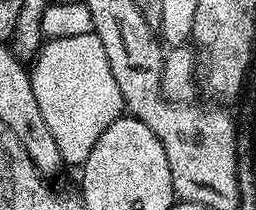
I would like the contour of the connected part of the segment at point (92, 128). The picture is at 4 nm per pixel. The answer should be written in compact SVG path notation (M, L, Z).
M93 32L82 36L49 39L33 59L30 83L32 92L36 92L36 104L40 104L44 124L48 124L56 140L56 148L60 148L63 163L67 167L81 168L88 160L88 155L92 153L92 148L96 148L96 140L104 136L104 128L111 126L124 114L120 88L116 85L116 76L112 76L112 68L108 68L108 56L104 53L104 44L100 44L97 34Z

